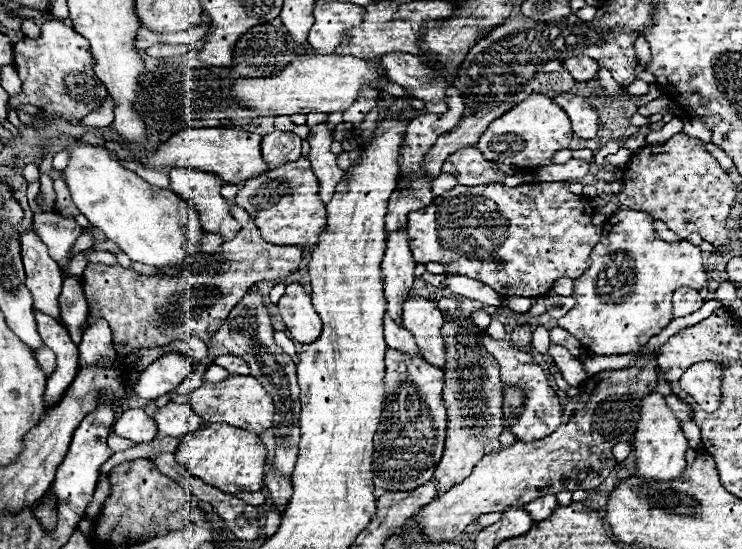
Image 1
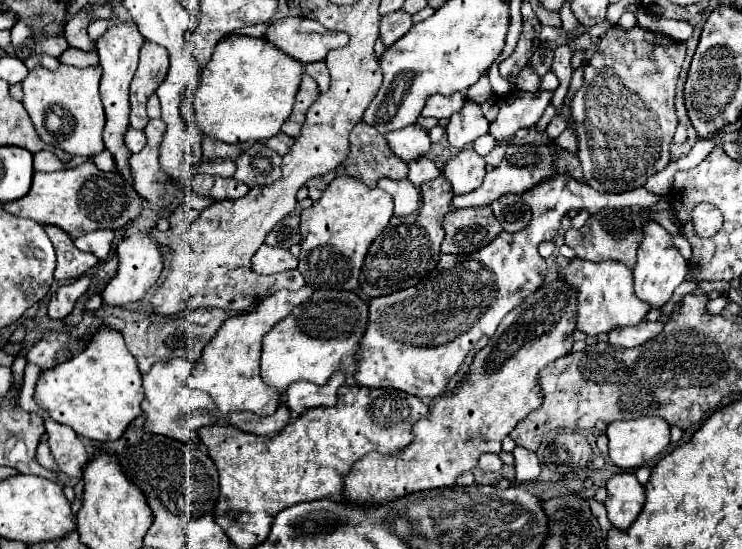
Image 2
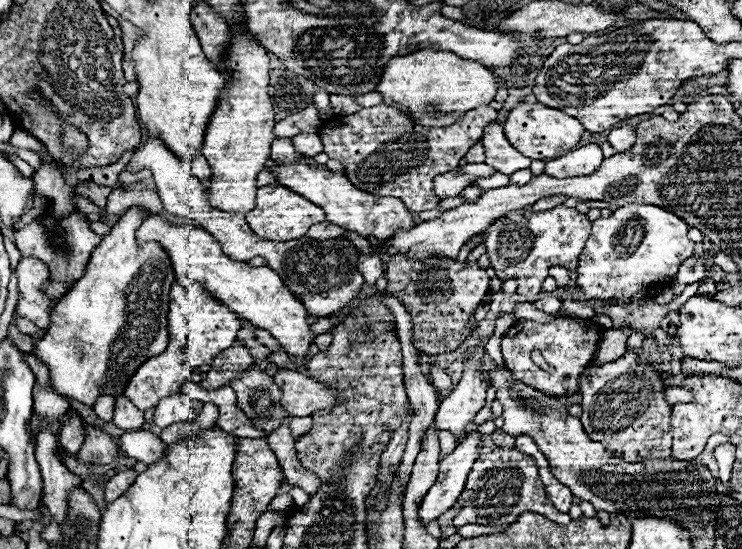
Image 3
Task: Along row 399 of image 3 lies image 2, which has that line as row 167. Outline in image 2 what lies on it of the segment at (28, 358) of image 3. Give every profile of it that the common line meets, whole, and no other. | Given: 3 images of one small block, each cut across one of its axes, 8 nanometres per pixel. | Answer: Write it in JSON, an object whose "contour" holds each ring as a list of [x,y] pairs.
{"contour":[[[36,152],[34,154],[34,170],[54,172],[54,170],[62,170],[62,168],[64,168],[64,164],[52,152]]]}

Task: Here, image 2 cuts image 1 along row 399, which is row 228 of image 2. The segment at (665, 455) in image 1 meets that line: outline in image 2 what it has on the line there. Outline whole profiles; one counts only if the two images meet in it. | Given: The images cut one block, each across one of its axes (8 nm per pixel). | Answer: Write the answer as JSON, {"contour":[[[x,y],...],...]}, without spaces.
{"contour":[[[650,222],[644,226],[644,232],[646,236],[638,248],[638,262],[634,266],[634,290],[636,296],[650,308],[660,308],[670,300],[672,292],[686,280],[686,260],[672,244],[670,234],[660,224]]]}

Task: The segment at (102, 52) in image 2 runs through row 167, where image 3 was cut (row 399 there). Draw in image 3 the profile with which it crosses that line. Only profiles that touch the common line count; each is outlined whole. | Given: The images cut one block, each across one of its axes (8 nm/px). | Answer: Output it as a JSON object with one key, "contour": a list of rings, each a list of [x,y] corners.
{"contour":[[[118,396],[116,398],[116,406],[114,406],[112,422],[114,422],[114,426],[118,426],[122,430],[140,430],[142,422],[144,422],[144,412],[138,410],[124,396]]]}

